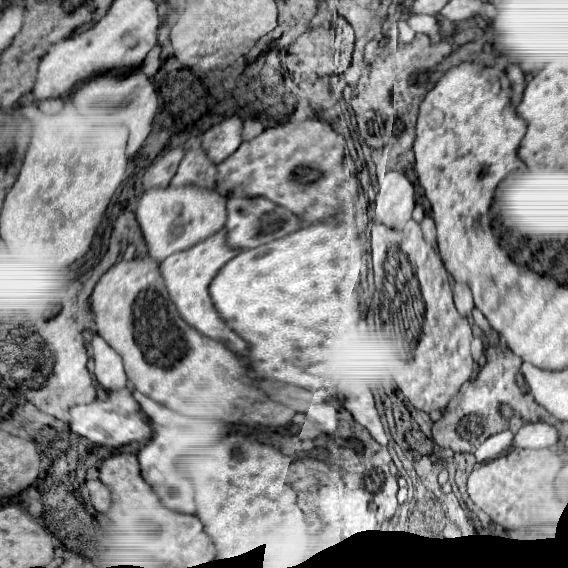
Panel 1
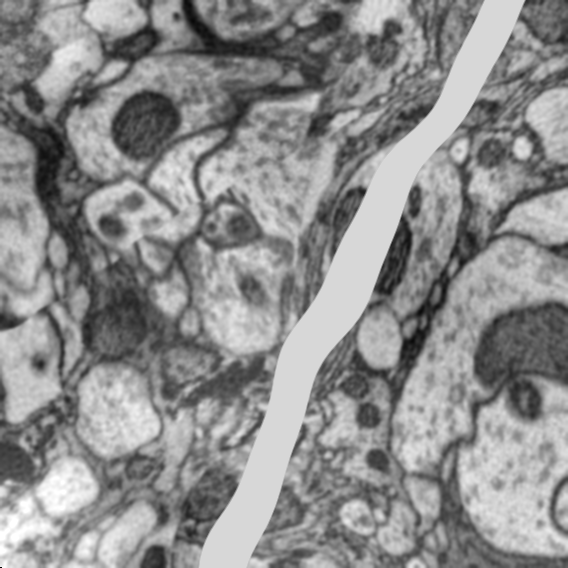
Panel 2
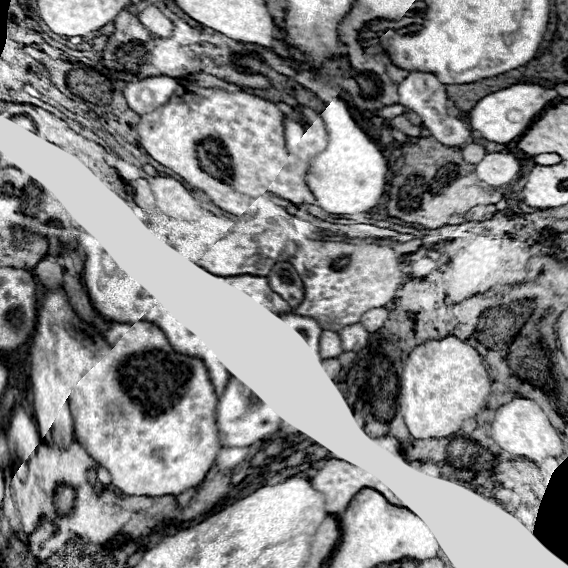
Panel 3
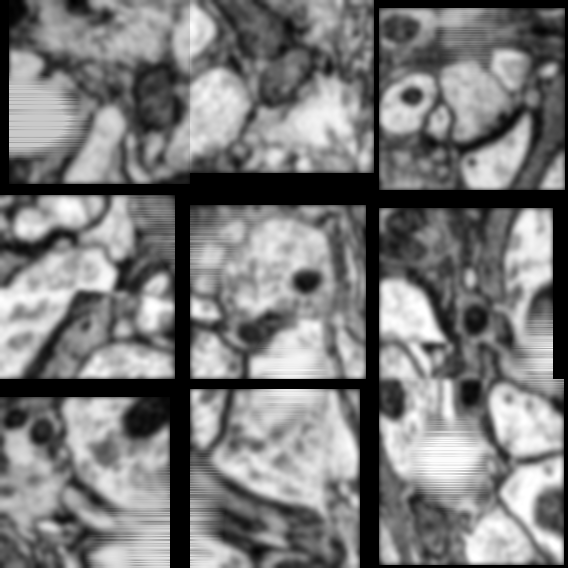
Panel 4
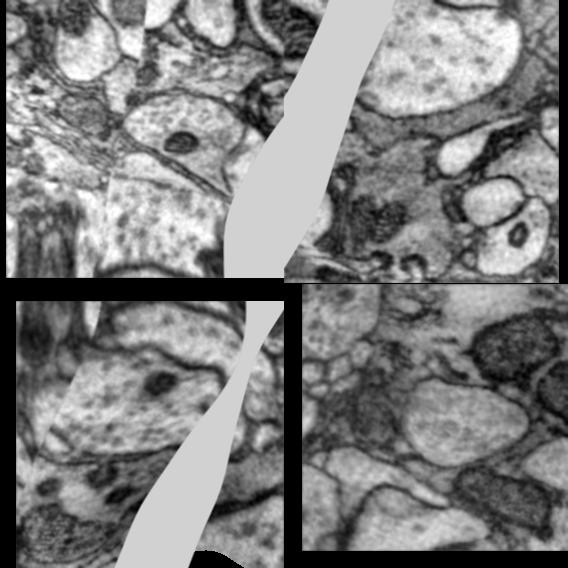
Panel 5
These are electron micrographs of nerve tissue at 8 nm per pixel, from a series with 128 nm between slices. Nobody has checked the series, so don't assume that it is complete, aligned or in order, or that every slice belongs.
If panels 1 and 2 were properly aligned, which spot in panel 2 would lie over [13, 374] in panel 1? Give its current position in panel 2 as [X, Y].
[26, 36]

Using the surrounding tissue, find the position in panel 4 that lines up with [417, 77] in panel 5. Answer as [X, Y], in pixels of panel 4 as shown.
[545, 247]

